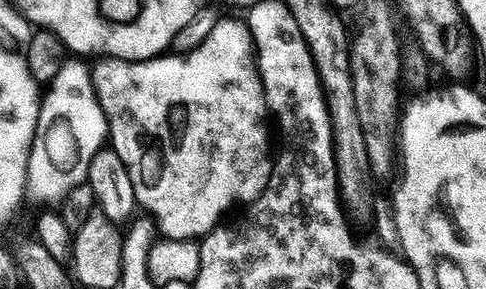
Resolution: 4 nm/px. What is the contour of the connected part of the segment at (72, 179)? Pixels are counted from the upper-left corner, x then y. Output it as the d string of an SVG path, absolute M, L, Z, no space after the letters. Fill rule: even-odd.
M63 60L60 71L56 71L48 83L50 90L41 94L34 142L30 144L26 168L29 196L61 202L72 187L85 182L92 159L107 144L106 116L98 102L90 71L91 66L85 60Z

